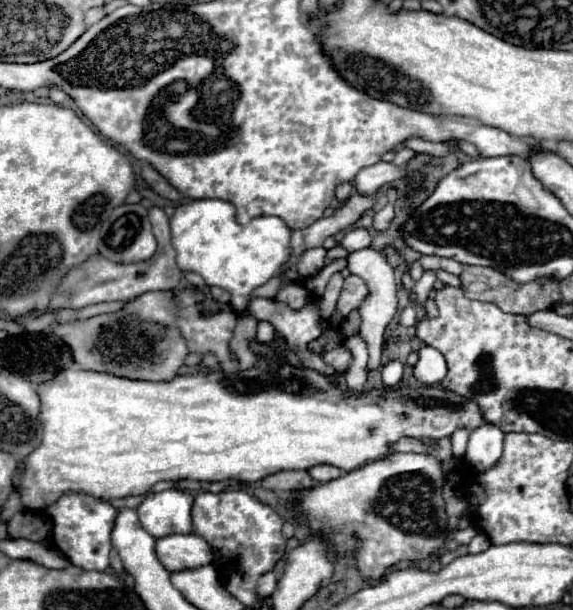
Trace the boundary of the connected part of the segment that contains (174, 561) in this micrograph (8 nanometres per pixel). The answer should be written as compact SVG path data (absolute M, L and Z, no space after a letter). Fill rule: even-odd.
M175 535L155 541L159 561L167 571L197 569L213 563L213 549L199 535Z

